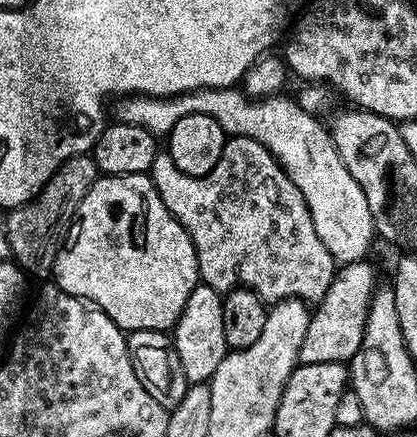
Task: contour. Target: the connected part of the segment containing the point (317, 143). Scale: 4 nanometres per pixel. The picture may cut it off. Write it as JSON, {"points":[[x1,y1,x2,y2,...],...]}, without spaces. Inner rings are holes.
{"points":[[197,88,194,92,184,92,180,96,139,96,137,94,128,96,117,101,118,104,112,108,119,121,132,126,144,126,144,130,154,133,155,136,165,137,180,122,180,118,188,118,188,114,208,114,208,118,216,118,220,126,230,136,247,136,256,142,260,142,269,148,271,154,276,158,276,162,288,174,288,178,300,190,308,210,312,214,312,226,316,226,316,234,320,242,332,254,332,258,339,264,351,264,357,260,367,259,366,251,370,248,370,243,376,240,374,230,374,219,372,210,368,206,368,198,364,198,364,190,348,174,348,166,340,158,340,154,334,145,327,125,321,124,319,117,313,112,304,110,298,105,297,99,286,97,286,94,277,96,264,96,257,100,246,95,245,91,233,88]]}

